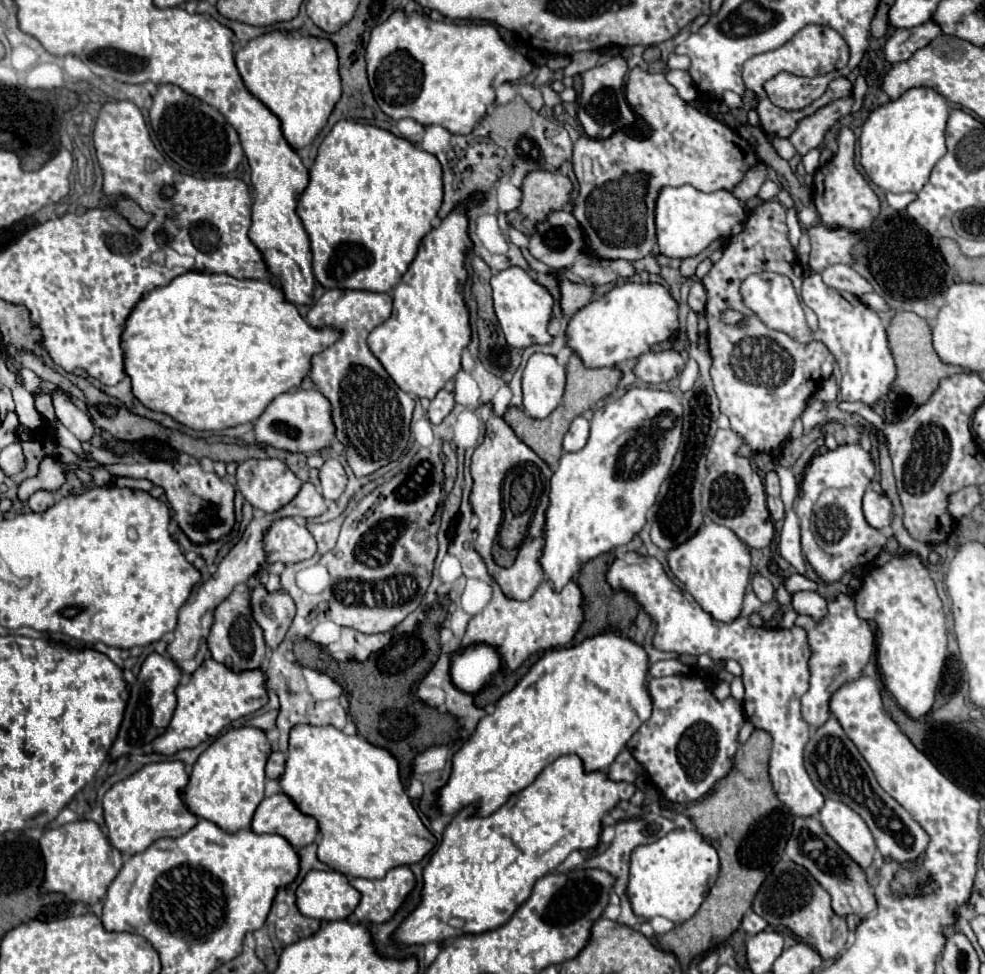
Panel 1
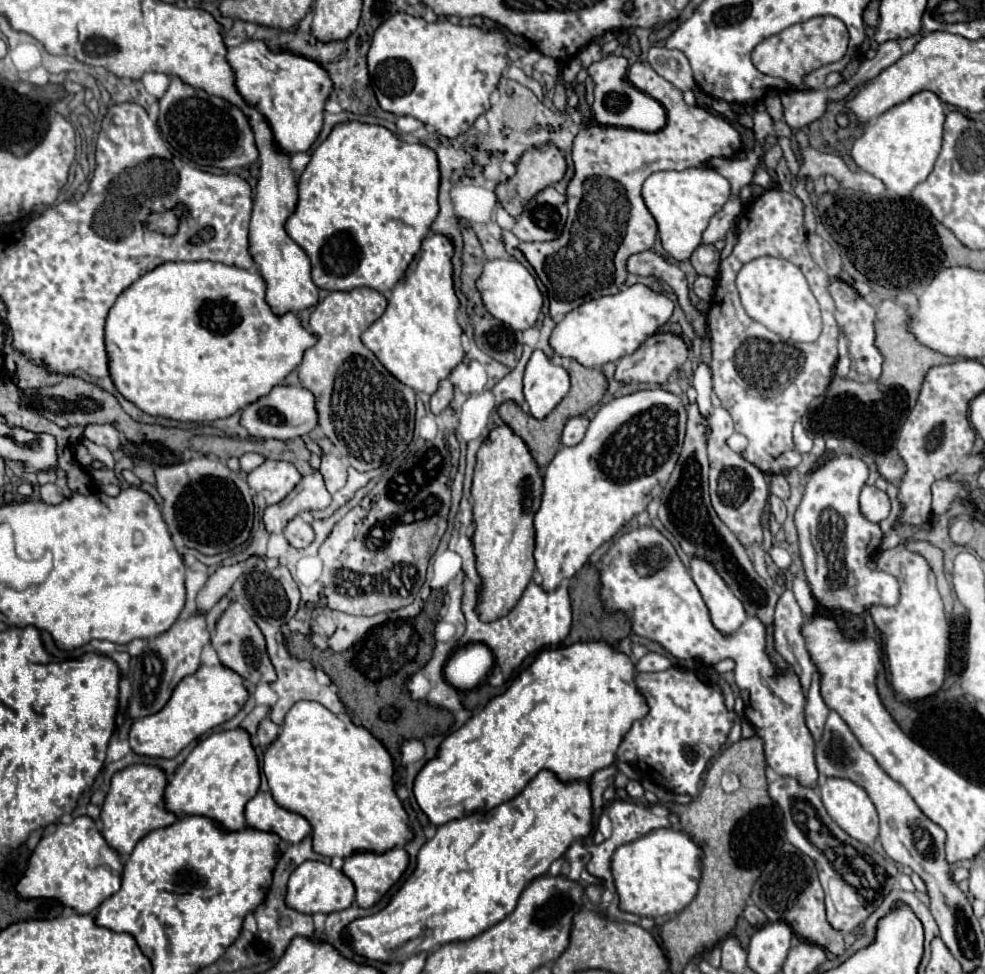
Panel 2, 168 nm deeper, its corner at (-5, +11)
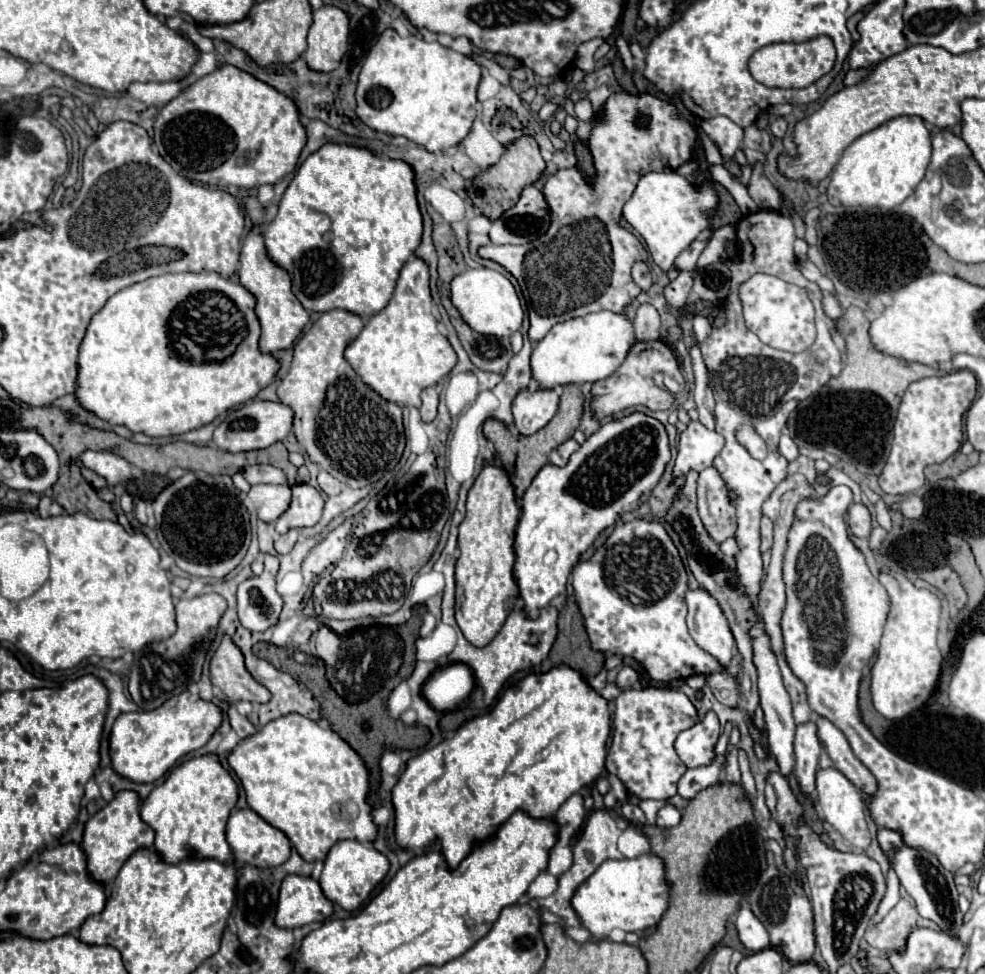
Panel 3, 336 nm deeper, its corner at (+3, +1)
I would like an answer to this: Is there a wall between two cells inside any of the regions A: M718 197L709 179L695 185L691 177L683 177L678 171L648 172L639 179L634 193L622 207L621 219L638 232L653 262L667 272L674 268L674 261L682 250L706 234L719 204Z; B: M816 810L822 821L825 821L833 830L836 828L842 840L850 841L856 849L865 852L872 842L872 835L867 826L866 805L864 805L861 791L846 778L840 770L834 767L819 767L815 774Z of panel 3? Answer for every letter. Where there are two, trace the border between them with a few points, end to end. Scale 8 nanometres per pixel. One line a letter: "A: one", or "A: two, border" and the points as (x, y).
A: one
B: one

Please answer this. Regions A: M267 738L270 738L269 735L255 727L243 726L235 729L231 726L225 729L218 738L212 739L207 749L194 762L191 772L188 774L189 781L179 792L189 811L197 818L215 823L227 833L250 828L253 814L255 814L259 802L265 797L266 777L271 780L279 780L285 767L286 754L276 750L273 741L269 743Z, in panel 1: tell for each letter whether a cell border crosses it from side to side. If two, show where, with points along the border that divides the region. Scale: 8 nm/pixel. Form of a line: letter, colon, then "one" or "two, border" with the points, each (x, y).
A: two, border (274, 748), (266, 757), (266, 776)

